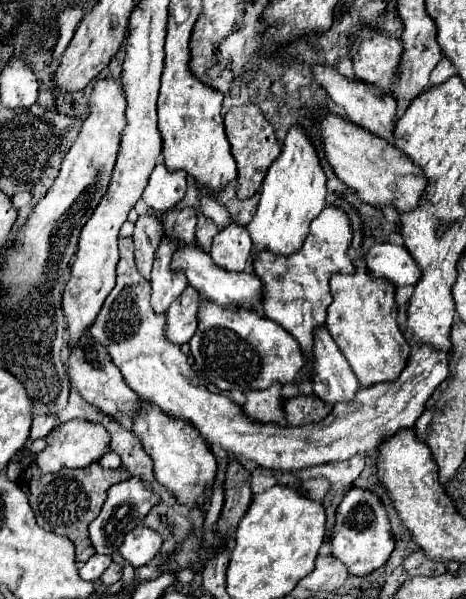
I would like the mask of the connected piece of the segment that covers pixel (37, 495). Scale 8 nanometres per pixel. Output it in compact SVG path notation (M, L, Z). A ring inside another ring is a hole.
M92 464L88 468L76 468L76 470L62 468L56 474L36 472L28 484L28 498L30 498L30 506L36 514L38 526L70 538L76 546L76 560L86 562L90 556L96 554L96 550L90 542L88 524L100 514L108 488L126 478L128 478L128 472L124 468L106 470L100 464Z

